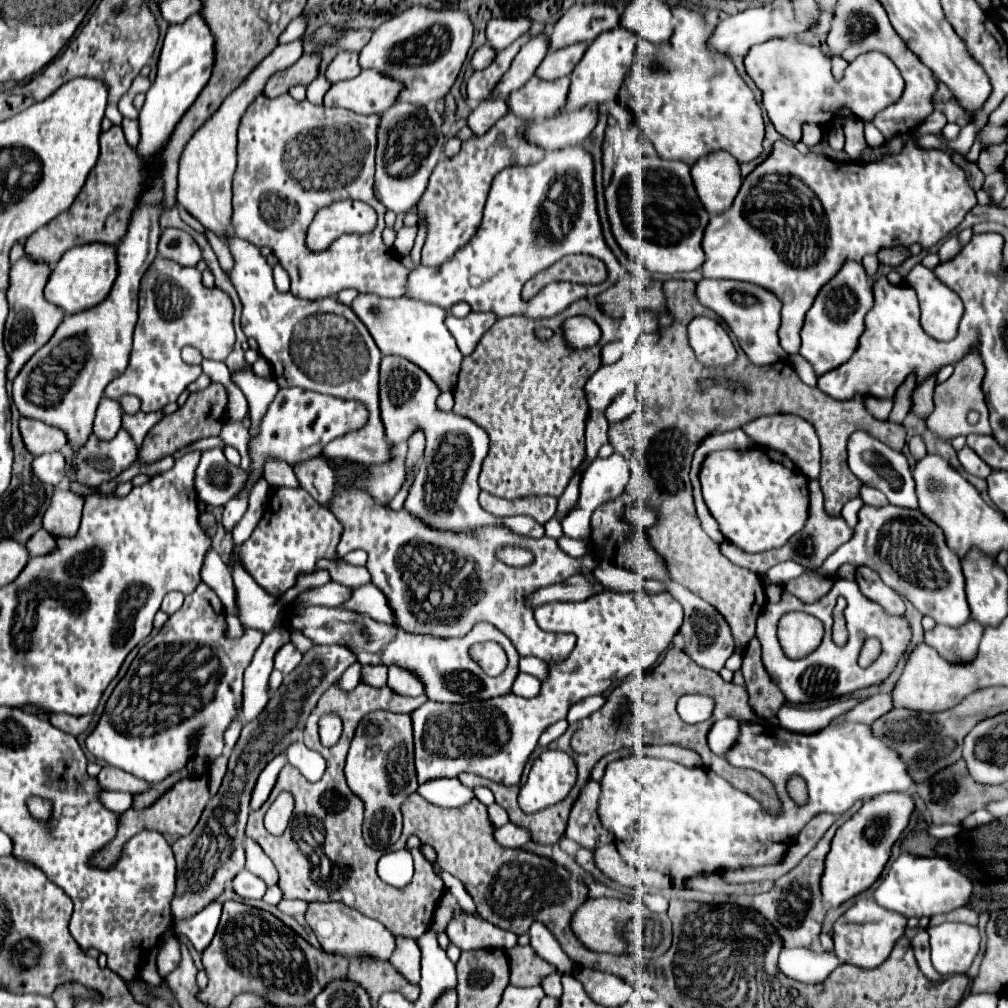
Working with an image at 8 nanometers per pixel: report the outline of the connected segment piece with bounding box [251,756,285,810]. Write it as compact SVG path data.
M277 756L259 774L259 780L251 792L251 810L257 810L269 798L269 792L271 792L275 780L277 780L277 774L283 766L285 766L285 756Z

